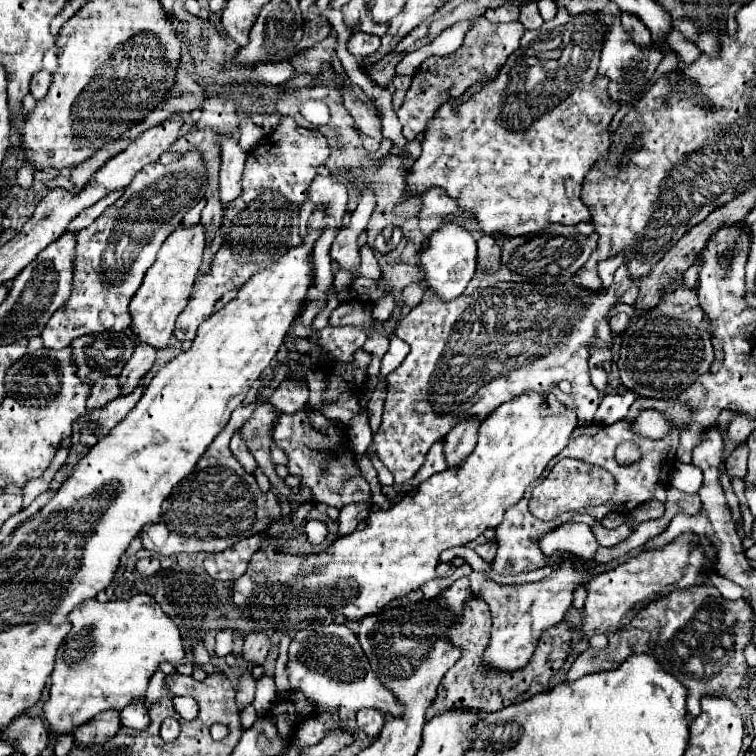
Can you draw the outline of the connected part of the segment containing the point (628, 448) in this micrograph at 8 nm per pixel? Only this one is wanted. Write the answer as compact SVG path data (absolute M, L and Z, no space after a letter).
M620 445L618 447L618 461L622 461L622 465L630 465L630 461L638 461L640 453L636 445Z

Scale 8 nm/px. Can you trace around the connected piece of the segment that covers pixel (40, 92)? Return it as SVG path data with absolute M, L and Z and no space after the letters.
M38 71L34 77L32 77L32 83L30 83L30 93L34 95L36 101L40 101L42 97L46 97L48 93L48 87L52 83L52 75L48 71Z

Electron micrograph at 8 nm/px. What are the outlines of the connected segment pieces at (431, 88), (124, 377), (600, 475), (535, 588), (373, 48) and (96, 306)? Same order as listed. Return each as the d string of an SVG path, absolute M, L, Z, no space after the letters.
M484 15L474 21L474 27L466 33L464 43L460 45L458 51L444 57L438 55L428 57L414 75L412 85L404 97L404 103L398 109L398 119L402 123L404 137L408 141L416 139L418 133L428 129L428 123L436 117L444 101L464 95L472 83L488 81L494 73L498 73L500 65L506 63L508 55L512 55L518 49L524 31L526 29L522 23L490 23Z
M138 343L134 349L134 355L130 357L130 361L124 365L122 373L120 373L120 383L122 383L122 393L130 393L140 379L152 369L156 359L156 349L148 343Z
M560 459L548 473L548 477L534 487L530 499L530 513L542 521L552 521L566 511L578 511L596 507L612 497L614 479L602 467L584 463L580 459Z
M568 559L562 563L558 571L554 571L550 577L538 583L498 585L494 581L484 581L482 573L478 571L472 571L468 575L468 581L470 581L472 593L476 597L482 597L490 605L490 613L492 613L492 637L484 651L482 667L498 673L514 673L528 665L540 641L540 635L552 625L558 625L562 621L564 613L572 605L574 587L584 585L588 581L588 575L580 569L578 563Z
M354 33L348 41L348 51L356 57L370 57L380 49L380 37L370 35L370 33Z
M188 151L182 155L180 161L162 165L146 165L136 173L132 183L126 187L124 195L110 205L90 227L82 229L76 235L76 259L74 259L74 279L72 279L72 293L62 309L58 309L42 331L44 345L50 349L62 349L72 343L72 339L88 333L102 333L102 331L126 331L132 323L128 305L132 295L138 291L144 273L156 259L158 249L162 247L164 239L176 229L182 217L204 197L208 187L206 169L200 159L200 153Z

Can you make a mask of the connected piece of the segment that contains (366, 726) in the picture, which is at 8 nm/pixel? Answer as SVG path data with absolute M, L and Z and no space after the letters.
M360 709L356 713L356 719L358 719L358 729L364 731L372 739L372 737L376 737L380 733L384 715L378 713L376 709Z

